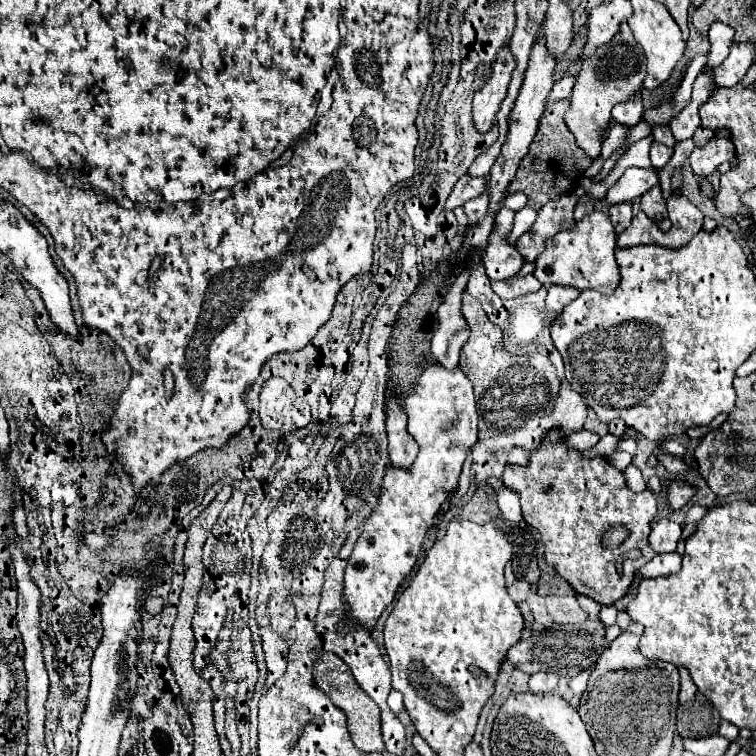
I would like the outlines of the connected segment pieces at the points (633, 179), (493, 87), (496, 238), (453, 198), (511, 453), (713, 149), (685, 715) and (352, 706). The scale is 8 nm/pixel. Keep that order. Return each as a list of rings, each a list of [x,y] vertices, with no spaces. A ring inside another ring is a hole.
[[[629,167],[619,181],[609,189],[607,193],[607,201],[609,203],[623,203],[623,201],[631,201],[639,195],[643,195],[645,191],[649,191],[651,187],[655,187],[659,183],[659,175],[657,169],[639,169],[639,167]]]
[[[505,47],[499,51],[497,61],[493,63],[491,79],[473,97],[471,119],[473,119],[473,125],[477,127],[477,131],[485,133],[491,129],[491,125],[495,121],[495,113],[499,111],[503,97],[507,95],[507,87],[509,87],[509,79],[511,79],[513,69],[515,69],[513,55],[511,55],[509,47]]]
[[[501,207],[501,211],[497,213],[497,227],[489,237],[489,245],[483,255],[483,265],[491,281],[509,279],[517,275],[517,271],[523,265],[523,257],[517,253],[513,245],[505,241],[505,235],[509,231],[511,231],[511,209]]]
[[[463,175],[463,177],[455,183],[455,187],[453,187],[453,191],[451,191],[451,195],[449,195],[447,203],[445,203],[445,209],[461,207],[465,201],[479,197],[479,195],[485,191],[485,183],[487,183],[487,181],[485,181],[483,177]]]
[[[513,447],[507,451],[507,463],[511,465],[527,465],[531,457],[531,451],[523,449],[523,447]]]
[[[713,137],[705,147],[695,147],[689,157],[691,169],[699,177],[707,177],[723,161],[731,159],[735,159],[735,147],[729,137]]]
[[[679,667],[681,691],[679,691],[679,709],[677,709],[677,731],[681,737],[701,737],[705,733],[717,733],[719,713],[701,695],[685,667]]]
[[[325,653],[313,663],[313,681],[333,701],[333,705],[337,705],[345,713],[347,729],[351,733],[351,741],[359,751],[367,751],[367,753],[385,751],[385,745],[383,745],[383,739],[381,739],[381,711],[369,699],[369,695],[363,693],[363,689],[355,683],[349,667],[337,655]]]

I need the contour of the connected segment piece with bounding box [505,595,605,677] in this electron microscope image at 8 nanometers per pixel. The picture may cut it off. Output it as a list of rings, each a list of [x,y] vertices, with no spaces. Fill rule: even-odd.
[[[577,595],[577,603],[581,605],[583,611],[587,611],[587,621],[581,625],[551,625],[541,631],[533,631],[529,639],[521,639],[515,643],[507,655],[505,661],[511,661],[515,669],[525,671],[525,673],[539,673],[539,671],[553,671],[563,677],[573,677],[579,675],[583,669],[591,669],[603,651],[605,643],[605,627],[599,621],[599,609],[601,605],[585,595]]]

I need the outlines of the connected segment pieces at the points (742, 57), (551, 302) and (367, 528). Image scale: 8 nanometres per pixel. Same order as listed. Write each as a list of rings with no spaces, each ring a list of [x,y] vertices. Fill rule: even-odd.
[[[733,43],[729,59],[725,59],[715,71],[715,83],[721,83],[721,87],[735,87],[747,73],[747,69],[753,63],[753,45],[751,43]]]
[[[551,285],[547,293],[547,307],[553,311],[563,311],[565,305],[569,305],[575,297],[579,297],[579,289],[565,287],[565,285]]]
[[[441,365],[427,367],[423,371],[423,375],[417,379],[413,391],[403,399],[403,407],[409,415],[409,433],[419,443],[419,453],[417,453],[413,465],[407,469],[387,465],[385,477],[381,483],[379,503],[377,503],[375,511],[359,527],[361,535],[355,541],[355,547],[353,547],[353,553],[349,557],[349,565],[345,567],[345,577],[343,577],[345,587],[343,587],[341,603],[345,607],[345,615],[337,623],[339,633],[357,631],[357,625],[363,627],[365,631],[371,631],[375,627],[379,615],[393,601],[401,583],[411,575],[411,571],[417,563],[419,551],[421,551],[423,537],[425,537],[427,529],[433,525],[435,515],[441,509],[441,505],[445,503],[445,499],[455,491],[463,461],[465,461],[469,449],[477,443],[479,415],[477,415],[475,397],[473,397],[473,385],[467,379],[467,375],[461,373],[459,367],[453,371],[447,371]]]

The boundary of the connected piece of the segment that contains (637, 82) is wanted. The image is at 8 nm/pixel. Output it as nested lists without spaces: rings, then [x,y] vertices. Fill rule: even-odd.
[[[621,23],[619,33],[605,47],[597,47],[597,51],[583,61],[581,73],[575,79],[575,87],[569,99],[571,107],[565,113],[565,123],[569,131],[575,135],[577,145],[591,159],[597,159],[601,155],[603,131],[609,127],[611,109],[621,101],[629,101],[635,93],[643,89],[645,71],[647,71],[645,55],[637,45],[627,23]]]

